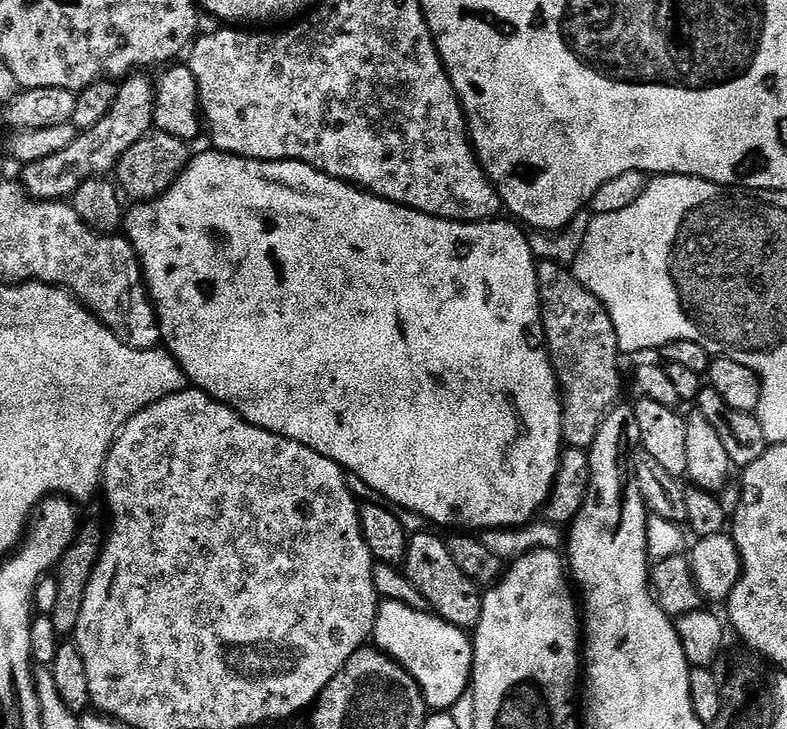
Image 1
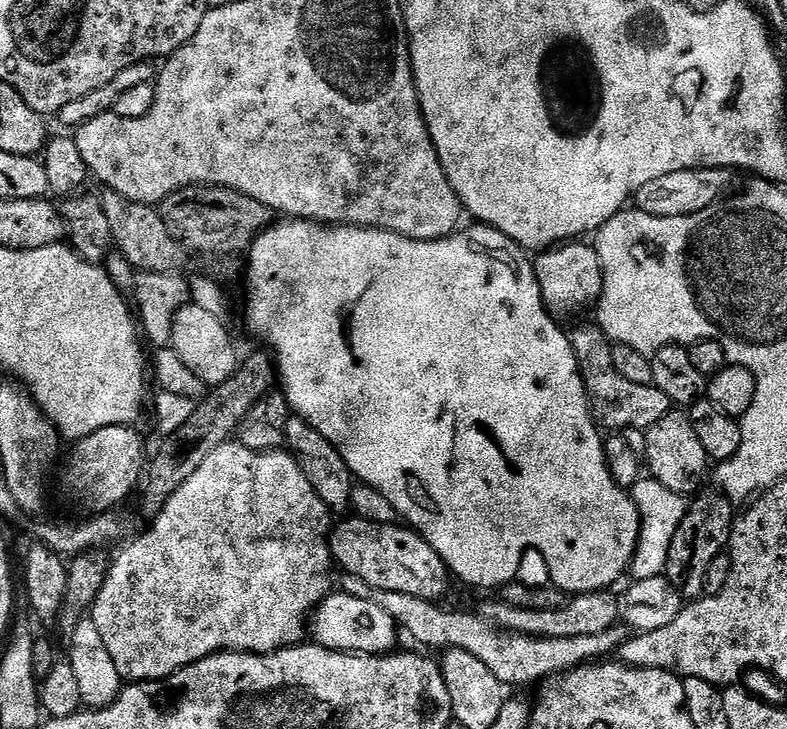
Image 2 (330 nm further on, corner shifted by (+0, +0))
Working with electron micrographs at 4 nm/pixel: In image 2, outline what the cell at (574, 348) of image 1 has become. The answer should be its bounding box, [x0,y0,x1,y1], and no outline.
[570,323,674,430]

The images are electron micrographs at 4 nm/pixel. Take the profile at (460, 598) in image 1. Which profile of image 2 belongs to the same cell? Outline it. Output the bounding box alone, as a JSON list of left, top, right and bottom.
[330,515,450,601]

